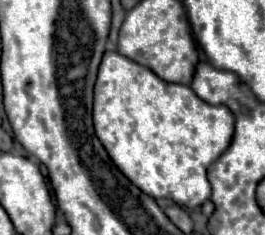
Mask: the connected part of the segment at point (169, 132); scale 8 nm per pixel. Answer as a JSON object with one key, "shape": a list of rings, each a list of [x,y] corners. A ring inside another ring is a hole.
{"shape":[[[106,52],[94,86],[94,130],[118,170],[144,194],[168,198],[184,208],[198,208],[210,198],[206,168],[228,148],[234,134],[234,114],[228,106],[212,106],[200,100],[186,84],[172,84],[158,78],[148,66],[142,66],[118,52]]]}

